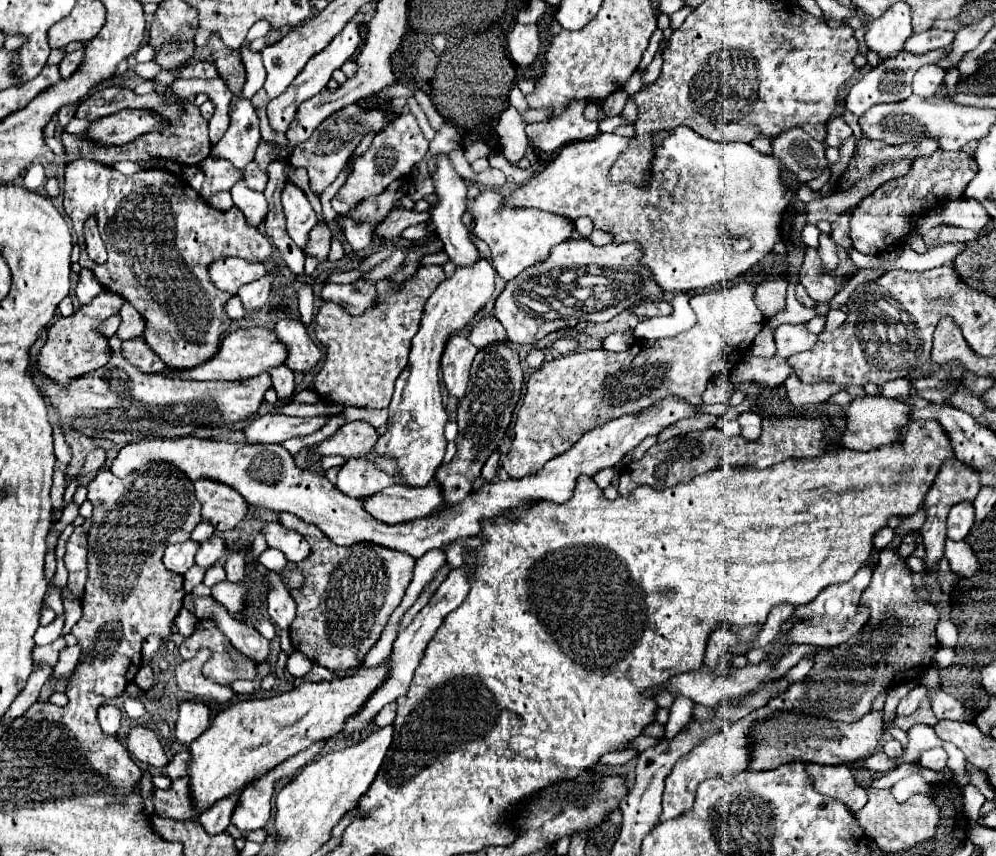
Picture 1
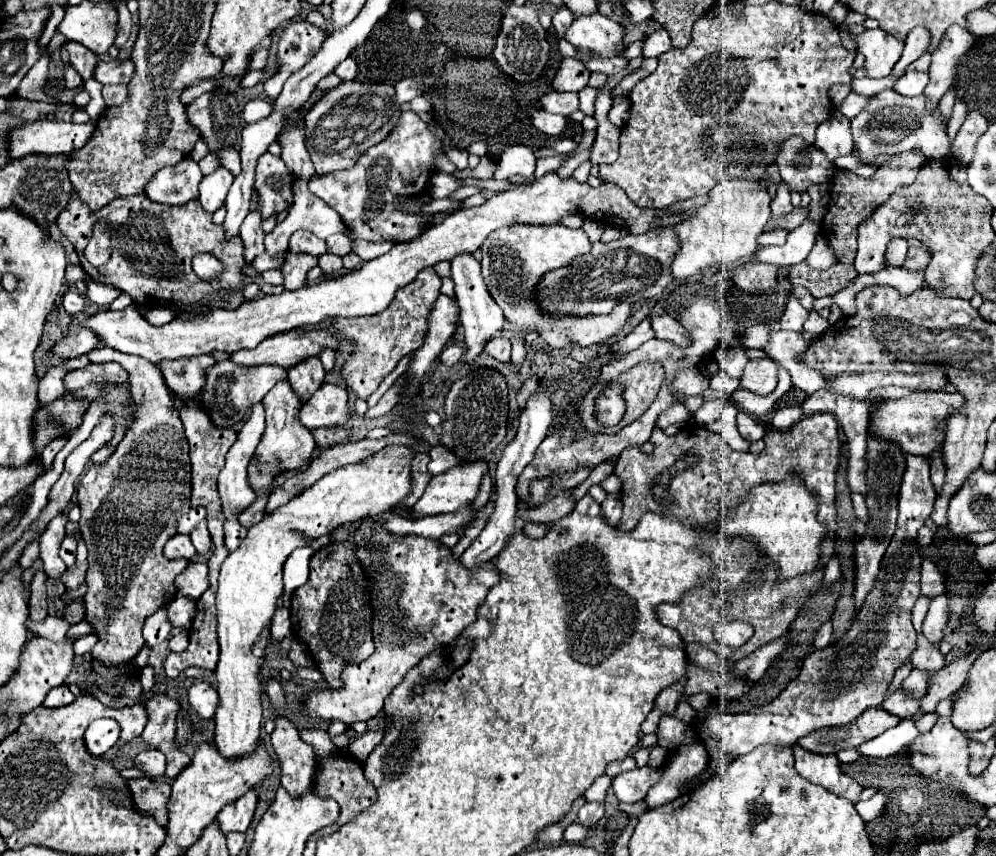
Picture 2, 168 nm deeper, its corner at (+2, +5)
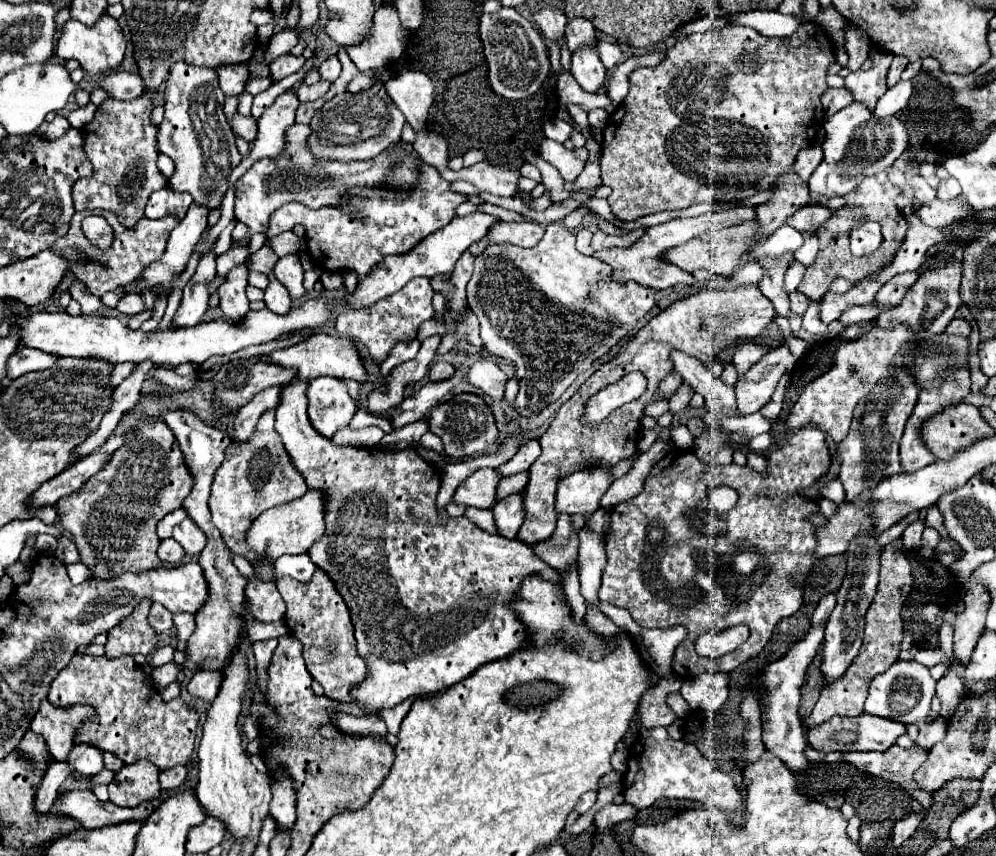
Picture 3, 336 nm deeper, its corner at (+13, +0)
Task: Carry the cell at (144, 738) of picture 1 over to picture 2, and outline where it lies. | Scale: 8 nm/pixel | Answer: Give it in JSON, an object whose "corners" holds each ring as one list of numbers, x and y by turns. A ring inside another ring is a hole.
{"corners":[[147,748,141,750,135,758,133,758,135,766,141,768,149,778,159,778,165,774,165,756,161,750,155,748]]}

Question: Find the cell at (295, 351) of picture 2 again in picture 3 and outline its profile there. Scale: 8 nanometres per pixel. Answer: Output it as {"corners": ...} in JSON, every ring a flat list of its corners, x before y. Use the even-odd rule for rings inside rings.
{"corners":[[318,333,318,335,312,335,298,345,292,345,288,349,278,349,278,351,270,353,268,359,272,363,280,363,284,367,298,369,298,377,304,379,304,381,310,381,310,379,316,379,316,377,322,377,322,375,330,375,330,377,338,377,338,379,354,379,358,383,370,381,370,375,362,365,362,359,360,359,360,353,358,353,356,345,346,337]]}

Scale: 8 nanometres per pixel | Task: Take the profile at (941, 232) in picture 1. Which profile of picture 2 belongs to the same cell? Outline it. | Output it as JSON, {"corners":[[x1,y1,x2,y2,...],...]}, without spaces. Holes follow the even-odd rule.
{"corners":[[921,244,919,248,909,248,905,268,907,270,921,270,929,264,929,260,931,260,931,250,925,244]]}

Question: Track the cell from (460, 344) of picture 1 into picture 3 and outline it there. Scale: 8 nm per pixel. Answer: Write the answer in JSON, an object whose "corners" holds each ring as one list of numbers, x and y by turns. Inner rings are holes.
{"corners":[[434,361,430,365,430,371,428,371,428,379,432,383,438,383,440,379,450,379,454,375,454,367,446,361]]}

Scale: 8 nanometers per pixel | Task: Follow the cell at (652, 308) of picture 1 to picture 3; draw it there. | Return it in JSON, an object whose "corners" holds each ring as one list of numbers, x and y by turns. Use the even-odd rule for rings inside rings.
{"corners":[[672,351,672,361,676,373,692,385,694,391,702,393,706,399,706,409,710,413,728,413,736,409,736,395,734,387,728,387,722,383,722,379,714,377,712,371,702,365,698,359,682,353,682,351]]}

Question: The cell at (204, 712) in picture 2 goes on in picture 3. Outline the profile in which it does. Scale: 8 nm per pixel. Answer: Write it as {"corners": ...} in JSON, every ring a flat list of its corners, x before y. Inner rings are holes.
{"corners":[[198,669,194,677,188,683,188,693,194,699,204,699,204,701,214,701,216,691,220,689,220,671,218,669]]}

